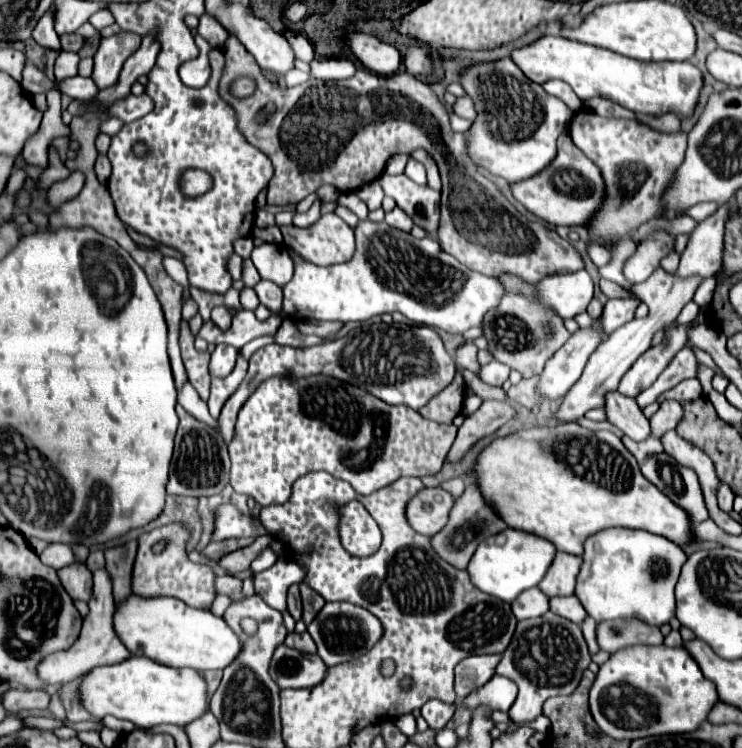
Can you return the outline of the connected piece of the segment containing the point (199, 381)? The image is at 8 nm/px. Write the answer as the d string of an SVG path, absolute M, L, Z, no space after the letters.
M182 319L180 323L180 351L184 359L184 367L188 373L188 381L194 385L194 389L200 393L200 397L208 399L210 391L210 373L208 373L208 359L210 353L200 353L194 347L194 335L188 327L188 321Z

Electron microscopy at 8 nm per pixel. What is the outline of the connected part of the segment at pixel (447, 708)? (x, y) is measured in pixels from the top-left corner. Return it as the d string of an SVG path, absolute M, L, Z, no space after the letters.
M428 701L424 707L422 707L422 717L426 719L428 727L432 731L440 731L446 727L446 723L452 719L454 715L454 705L448 705L448 703L442 703L442 701Z

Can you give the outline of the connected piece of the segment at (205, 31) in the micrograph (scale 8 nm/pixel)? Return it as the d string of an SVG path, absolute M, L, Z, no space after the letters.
M206 13L200 17L200 27L198 27L198 31L200 31L200 35L202 35L214 49L222 48L229 36L228 32L218 21L216 21L216 19L210 19L210 15L206 15Z

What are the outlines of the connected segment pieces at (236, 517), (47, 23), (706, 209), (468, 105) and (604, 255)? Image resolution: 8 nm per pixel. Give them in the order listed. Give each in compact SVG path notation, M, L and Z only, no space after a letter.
M224 503L214 511L214 531L210 541L238 539L238 537L258 537L260 531L254 531L248 515L242 515L236 505Z
M50 9L34 27L34 41L46 49L60 51L60 37L54 31L54 9Z
M698 203L698 205L694 205L692 209L688 209L686 211L686 215L690 215L692 219L696 219L696 221L702 221L702 219L706 219L706 217L710 217L710 213L714 215L714 211L718 209L718 205L716 203Z
M466 95L456 99L456 103L452 105L452 111L454 111L458 117L470 119L470 121L474 121L474 117L476 117L476 111L474 111L474 105L472 105L472 99L466 97Z
M588 243L588 257L596 267L602 267L608 263L608 251L604 251L600 245Z

